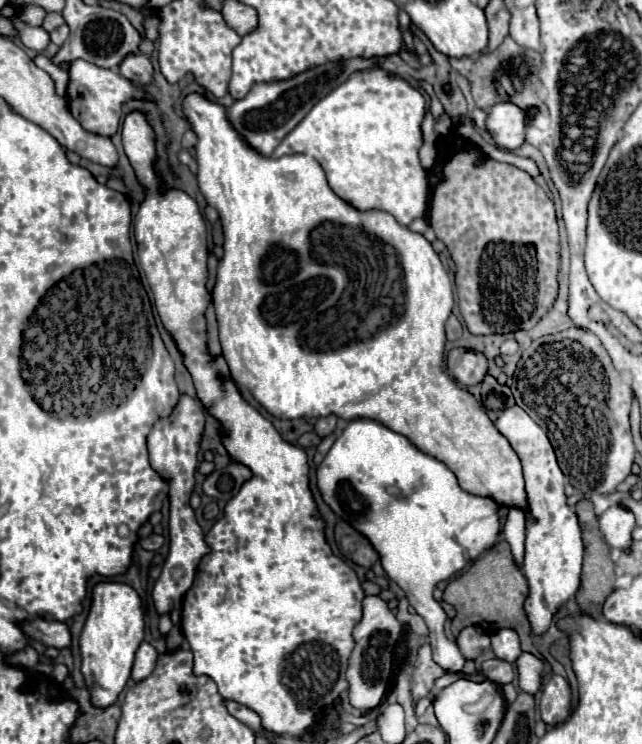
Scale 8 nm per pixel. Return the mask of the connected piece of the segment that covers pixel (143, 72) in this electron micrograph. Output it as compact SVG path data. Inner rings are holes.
M133 54L127 56L121 64L119 64L119 72L121 76L125 76L127 80L135 82L135 84L143 84L147 86L153 80L153 66L149 62L147 56L143 54Z

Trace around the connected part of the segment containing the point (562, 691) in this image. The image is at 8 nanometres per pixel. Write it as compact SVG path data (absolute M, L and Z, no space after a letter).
M553 676L549 684L543 686L543 722L549 726L557 726L567 720L571 708L571 688L563 676Z

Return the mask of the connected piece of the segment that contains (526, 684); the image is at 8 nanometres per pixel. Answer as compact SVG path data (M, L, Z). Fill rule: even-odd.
M523 652L517 658L517 670L519 670L519 688L527 694L535 694L541 688L541 672L543 672L545 662L531 654L531 652Z

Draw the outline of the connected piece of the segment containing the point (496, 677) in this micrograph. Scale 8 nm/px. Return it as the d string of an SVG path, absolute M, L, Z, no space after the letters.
M501 658L485 660L481 666L481 672L485 674L485 678L489 678L491 682L497 682L497 684L513 682L513 678L515 678L513 664L509 664L507 660L501 660Z

